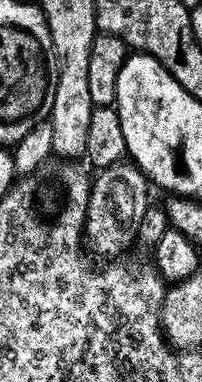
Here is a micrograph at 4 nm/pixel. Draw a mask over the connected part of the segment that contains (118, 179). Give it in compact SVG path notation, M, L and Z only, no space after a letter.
M133 161L101 168L93 176L90 187L84 232L85 246L95 256L107 255L105 258L110 261L125 256L122 254L129 249L130 242L133 244L137 240L140 221L144 221L146 208L151 206L150 191L152 192L150 180Z

